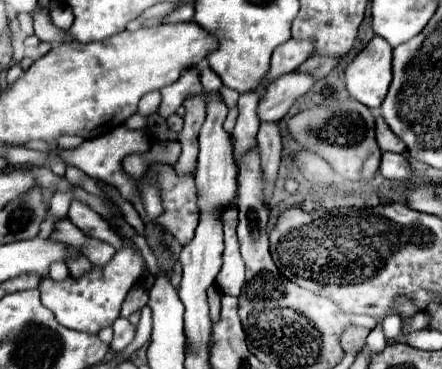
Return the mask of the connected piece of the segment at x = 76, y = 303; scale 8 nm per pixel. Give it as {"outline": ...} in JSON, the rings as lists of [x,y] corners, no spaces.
{"outline":[[[124,245],[124,249],[118,251],[108,265],[92,267],[92,271],[88,271],[78,279],[74,277],[68,277],[64,281],[54,281],[50,277],[42,279],[40,281],[42,303],[56,315],[60,325],[74,331],[96,335],[100,329],[110,327],[118,319],[122,301],[130,291],[130,287],[140,279],[142,267],[144,261],[140,259],[140,255],[132,247]]]}

